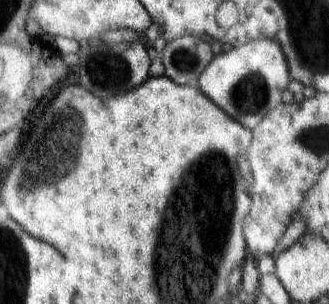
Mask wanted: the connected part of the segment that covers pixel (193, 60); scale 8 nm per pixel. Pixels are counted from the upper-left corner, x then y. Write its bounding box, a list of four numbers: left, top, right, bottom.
[159,35,213,88]

